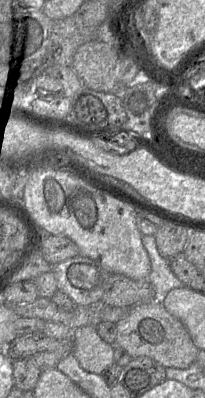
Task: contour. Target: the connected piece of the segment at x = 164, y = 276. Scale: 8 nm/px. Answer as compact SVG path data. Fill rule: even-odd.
M142 235L142 243L151 262L151 272L148 281L152 285L157 298L163 298L175 288L181 288L185 284L172 272L169 260L159 253L154 235Z

